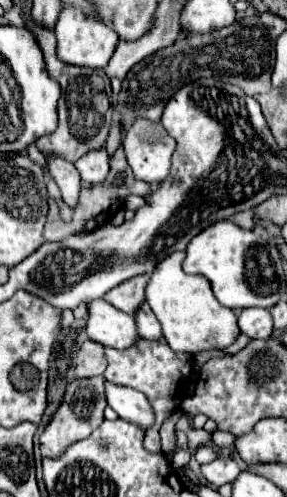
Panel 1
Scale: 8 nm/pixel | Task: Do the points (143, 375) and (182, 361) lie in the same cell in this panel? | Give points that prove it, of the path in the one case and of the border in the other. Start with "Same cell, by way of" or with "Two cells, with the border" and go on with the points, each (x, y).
Same cell, by way of (162, 369)

